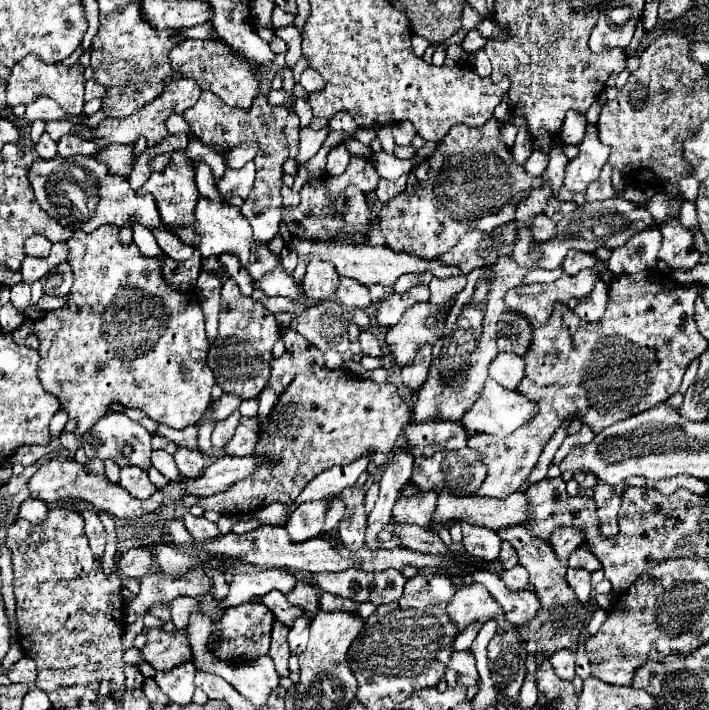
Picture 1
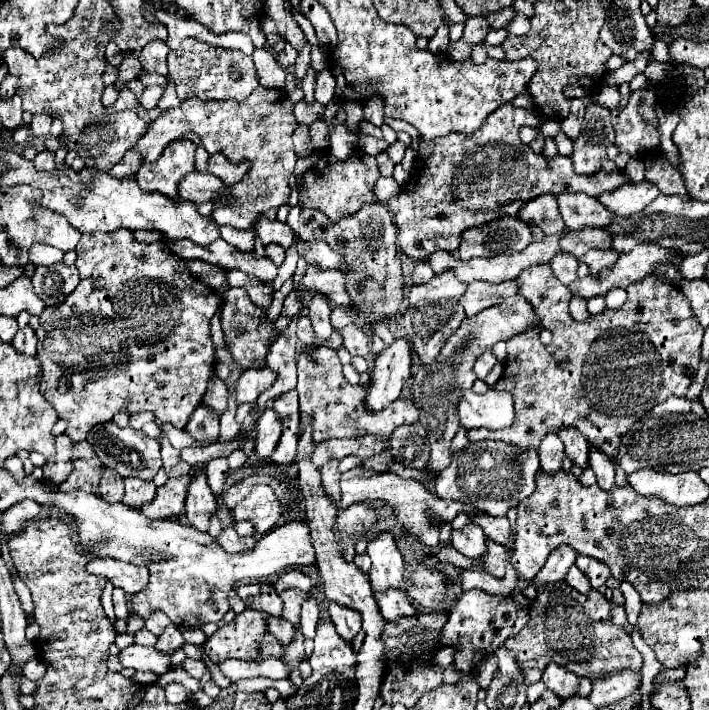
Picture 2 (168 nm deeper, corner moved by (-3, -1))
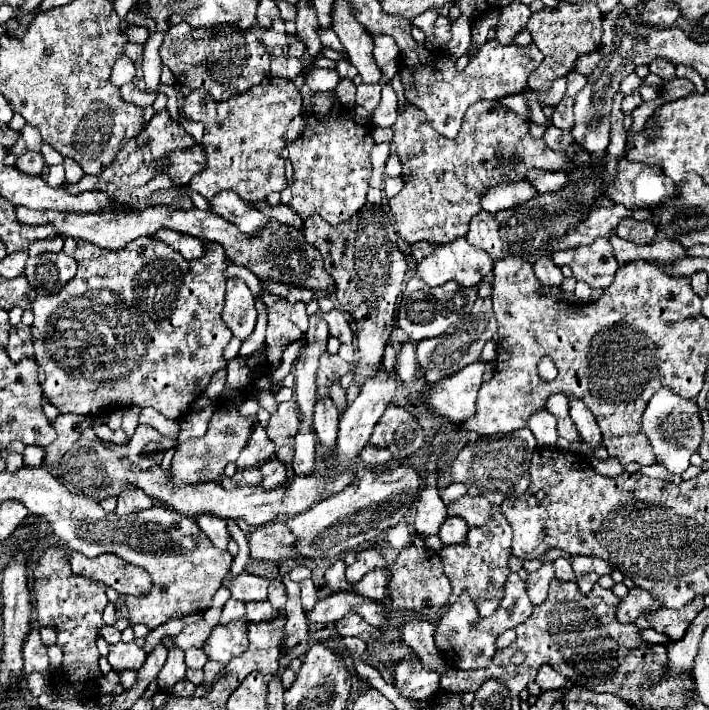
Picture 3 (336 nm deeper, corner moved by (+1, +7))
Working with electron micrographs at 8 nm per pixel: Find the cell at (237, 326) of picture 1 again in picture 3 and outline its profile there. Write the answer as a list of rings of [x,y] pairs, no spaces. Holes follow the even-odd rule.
[[[227,279],[227,295],[223,305],[223,323],[229,327],[233,337],[245,341],[255,329],[255,297],[241,279]]]

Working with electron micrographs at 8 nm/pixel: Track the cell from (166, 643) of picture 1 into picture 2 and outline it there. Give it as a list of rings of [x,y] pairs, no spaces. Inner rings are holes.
[[[131,645],[125,647],[121,653],[121,665],[127,669],[135,671],[153,671],[157,675],[163,675],[169,671],[169,657],[157,653],[153,647],[141,647],[141,645]]]

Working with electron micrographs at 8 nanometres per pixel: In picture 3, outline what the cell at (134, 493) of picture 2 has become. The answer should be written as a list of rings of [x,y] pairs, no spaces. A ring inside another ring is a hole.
[[[125,487],[125,491],[117,497],[117,515],[121,515],[121,517],[131,515],[131,513],[149,509],[153,505],[155,505],[155,501],[139,487]]]

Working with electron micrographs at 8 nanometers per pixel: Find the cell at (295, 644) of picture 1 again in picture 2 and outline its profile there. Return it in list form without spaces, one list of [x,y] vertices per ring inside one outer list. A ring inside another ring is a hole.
[[[309,595],[303,601],[303,609],[301,609],[301,633],[305,635],[305,639],[313,639],[315,637],[317,621],[319,621],[319,607],[317,607],[315,597]]]

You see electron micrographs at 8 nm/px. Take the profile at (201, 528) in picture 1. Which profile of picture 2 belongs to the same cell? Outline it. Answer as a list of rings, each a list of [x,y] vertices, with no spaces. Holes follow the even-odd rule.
[[[225,529],[221,535],[215,539],[225,551],[229,553],[241,553],[241,551],[251,551],[257,545],[257,537],[239,537],[235,529]]]

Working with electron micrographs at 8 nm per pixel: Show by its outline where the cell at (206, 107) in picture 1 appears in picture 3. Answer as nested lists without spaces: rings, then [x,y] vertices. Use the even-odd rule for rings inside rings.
[[[265,77],[259,85],[251,87],[247,93],[237,93],[227,101],[215,101],[205,89],[193,89],[189,97],[185,99],[185,105],[181,107],[181,115],[191,121],[203,123],[204,137],[202,147],[206,155],[205,169],[191,179],[189,187],[203,195],[207,201],[213,199],[213,195],[231,189],[239,193],[245,201],[265,201],[267,195],[275,191],[285,191],[287,189],[287,179],[285,179],[285,159],[281,157],[281,151],[285,147],[285,131],[287,125],[293,117],[297,117],[303,111],[303,101],[301,93],[295,89],[295,85],[287,79],[279,77]]]

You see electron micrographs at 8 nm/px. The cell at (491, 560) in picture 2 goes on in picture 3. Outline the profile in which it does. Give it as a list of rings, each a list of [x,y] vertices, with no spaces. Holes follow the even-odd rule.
[[[493,505],[493,519],[483,527],[471,527],[467,539],[459,545],[449,545],[439,551],[439,557],[445,565],[445,575],[451,581],[453,593],[459,595],[469,591],[471,599],[477,603],[481,615],[491,615],[503,597],[503,585],[507,575],[511,573],[507,567],[507,559],[511,557],[511,525],[503,517],[501,509]]]

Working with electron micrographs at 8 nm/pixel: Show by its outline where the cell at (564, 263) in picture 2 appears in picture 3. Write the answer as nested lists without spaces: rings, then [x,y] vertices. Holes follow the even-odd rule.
[[[541,255],[541,257],[537,257],[535,263],[533,263],[533,269],[535,269],[537,279],[541,279],[543,285],[561,285],[561,281],[563,281],[563,273],[561,273],[561,269],[553,263],[551,255]]]

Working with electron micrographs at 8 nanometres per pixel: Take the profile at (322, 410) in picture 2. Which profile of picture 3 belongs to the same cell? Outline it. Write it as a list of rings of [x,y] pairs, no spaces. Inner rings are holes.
[[[333,381],[331,387],[329,387],[329,397],[333,401],[333,405],[339,409],[339,413],[345,411],[345,405],[347,405],[347,389],[343,389],[341,381]]]

